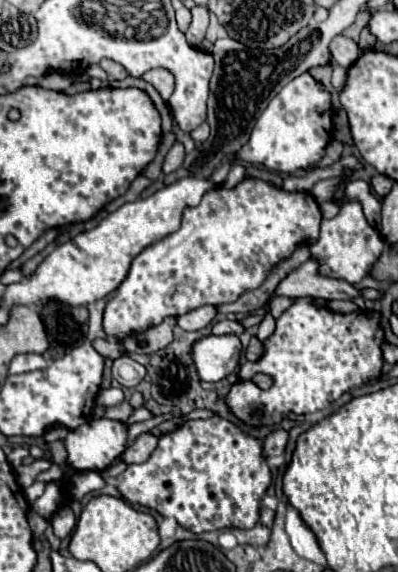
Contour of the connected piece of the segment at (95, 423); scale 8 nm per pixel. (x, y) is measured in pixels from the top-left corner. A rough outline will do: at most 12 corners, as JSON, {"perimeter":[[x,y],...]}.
{"perimeter":[[96,418],[64,438],[68,464],[106,470],[126,450],[122,422]]}

